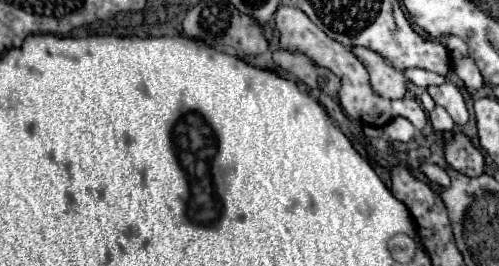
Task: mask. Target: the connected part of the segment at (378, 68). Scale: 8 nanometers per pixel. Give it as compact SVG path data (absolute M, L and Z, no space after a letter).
M354 47L352 53L362 61L368 69L372 91L384 99L402 99L406 95L406 79L404 73L388 65L388 61L364 47Z

